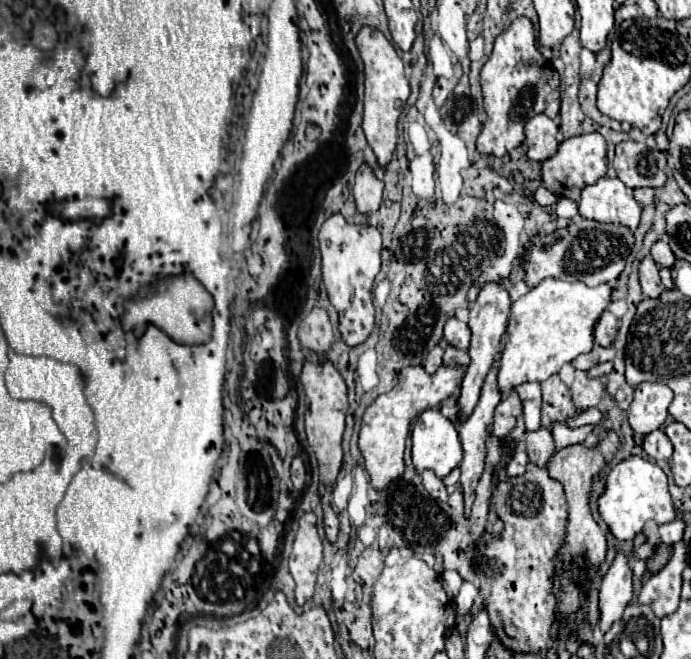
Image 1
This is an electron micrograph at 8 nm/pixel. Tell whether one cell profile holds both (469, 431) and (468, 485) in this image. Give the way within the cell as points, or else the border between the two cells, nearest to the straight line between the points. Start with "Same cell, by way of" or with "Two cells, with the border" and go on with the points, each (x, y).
Same cell, by way of (466, 476)

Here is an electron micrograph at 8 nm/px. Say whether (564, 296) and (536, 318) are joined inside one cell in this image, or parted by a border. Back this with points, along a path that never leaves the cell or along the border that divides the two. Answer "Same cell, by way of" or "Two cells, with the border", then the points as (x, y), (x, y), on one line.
Same cell, by way of (554, 313)

